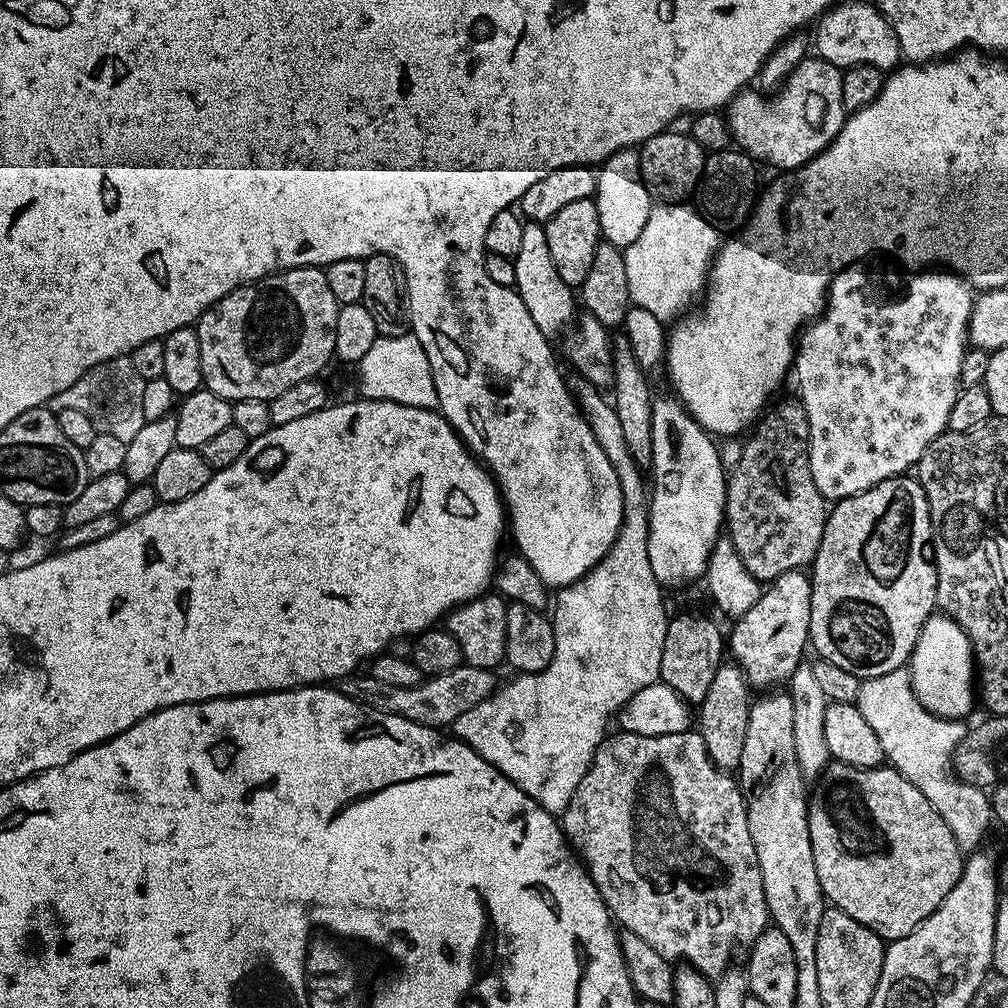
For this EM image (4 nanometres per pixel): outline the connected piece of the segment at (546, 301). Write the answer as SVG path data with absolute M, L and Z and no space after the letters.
M525 223L522 230L522 242L518 249L518 254L514 258L514 278L516 279L515 290L522 298L526 310L530 310L530 318L534 318L534 326L542 330L542 334L549 338L555 337L555 332L560 332L564 327L571 325L578 316L578 300L574 295L574 289L558 275L557 268L554 267L554 261L550 259L550 246L546 243L546 234L543 224Z

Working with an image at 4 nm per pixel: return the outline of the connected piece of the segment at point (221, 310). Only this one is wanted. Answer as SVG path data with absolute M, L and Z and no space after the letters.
M287 268L285 272L274 272L271 276L265 276L263 280L259 281L258 287L256 284L243 284L242 287L234 289L212 308L207 308L194 325L198 334L198 350L202 350L203 387L233 402L242 398L258 398L271 402L274 398L278 398L278 394L290 390L290 386L298 386L298 382L306 382L319 377L320 371L328 363L333 362L335 357L335 326L337 325L340 307L341 304L336 301L334 293L330 291L330 286L326 283L324 268Z

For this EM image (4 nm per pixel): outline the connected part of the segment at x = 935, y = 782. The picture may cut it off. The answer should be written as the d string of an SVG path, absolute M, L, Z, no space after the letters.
M907 667L890 670L878 678L860 681L855 705L862 718L870 722L878 742L882 742L885 761L906 779L914 782L922 794L938 810L942 822L950 826L954 842L961 853L971 854L981 847L988 827L993 827L992 802L983 788L964 784L953 769L955 748L959 746L966 728L959 719L935 716L918 702L912 689L912 673Z

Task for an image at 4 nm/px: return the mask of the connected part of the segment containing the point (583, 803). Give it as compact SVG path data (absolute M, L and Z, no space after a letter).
M623 730L617 731L617 733L617 736L612 736L613 734L605 735L604 741L602 741L596 748L594 758L590 762L590 766L586 770L582 782L578 782L578 790L574 790L574 798L570 798L568 808L562 813L564 835L567 836L569 845L571 845L571 847L578 853L579 859L582 861L584 867L587 868L588 874L594 882L594 886L600 892L600 896L604 900L604 905L607 906L608 911L612 913L615 923L619 925L621 929L638 934L638 938L642 938L642 942L654 946L654 950L658 950L658 954L662 954L664 960L669 962L683 962L685 965L697 968L703 976L718 978L733 963L732 951L734 951L739 944L744 944L744 946L751 945L752 941L758 939L758 937L764 933L765 928L769 927L770 924L768 907L766 906L766 894L762 890L762 874L760 873L760 867L758 866L758 854L754 850L754 838L750 838L746 796L743 796L743 794L740 793L742 788L738 783L737 777L729 774L725 769L719 768L719 766L717 766L717 764L710 758L710 754L706 750L706 742L702 742L699 731L689 730L686 732L679 732L678 734L658 734L657 736L634 734L633 732L625 732Z

